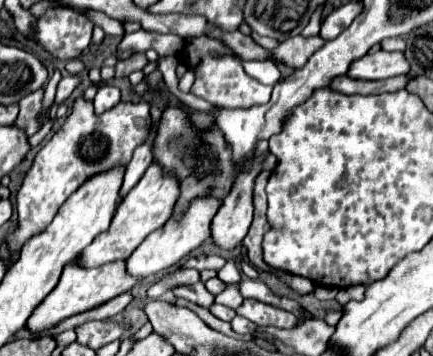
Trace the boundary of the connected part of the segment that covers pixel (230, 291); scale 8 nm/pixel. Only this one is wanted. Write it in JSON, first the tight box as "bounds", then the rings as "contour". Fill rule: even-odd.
{"bounds":[215,284,243,310],"contour":[[[231,284],[231,286],[225,288],[221,294],[217,294],[215,302],[217,302],[217,304],[223,304],[223,306],[229,306],[229,308],[235,310],[235,308],[243,302],[243,298],[241,298],[241,294],[239,294],[239,290],[237,290],[237,284]]]}

